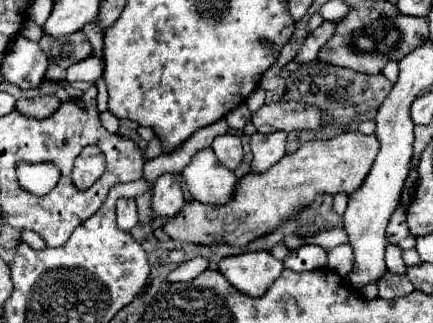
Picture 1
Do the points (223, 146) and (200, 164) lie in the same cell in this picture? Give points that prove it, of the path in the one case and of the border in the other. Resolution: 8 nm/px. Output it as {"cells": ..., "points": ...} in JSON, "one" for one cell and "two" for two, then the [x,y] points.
{"cells":"two","points":[[211,147],[211,149],[213,149],[213,151],[215,152],[217,159],[219,159],[219,161],[225,167],[228,167],[230,170],[233,170]]}

